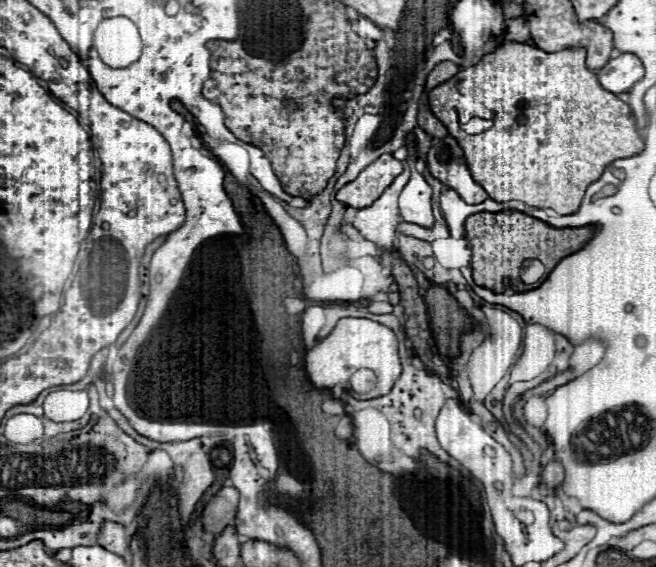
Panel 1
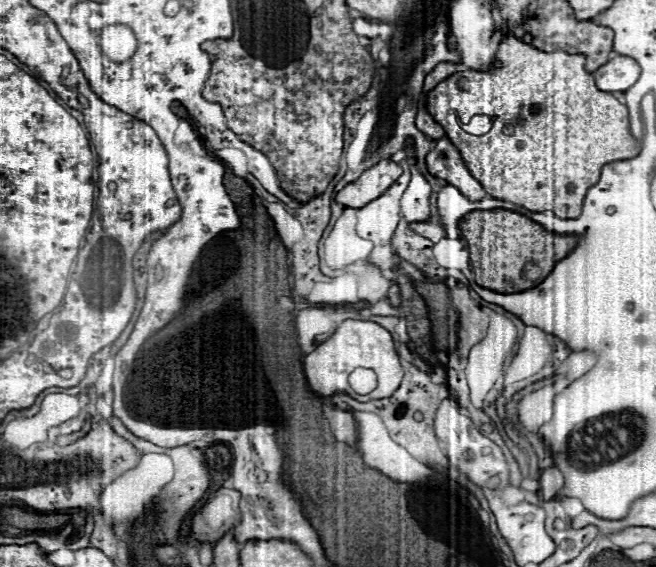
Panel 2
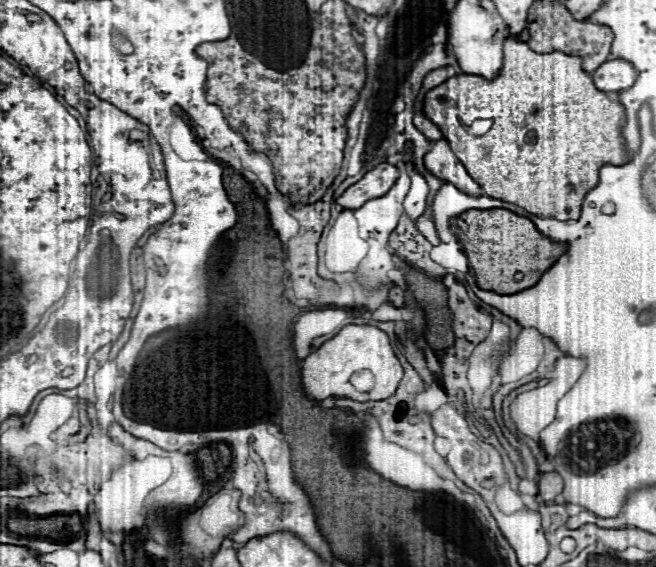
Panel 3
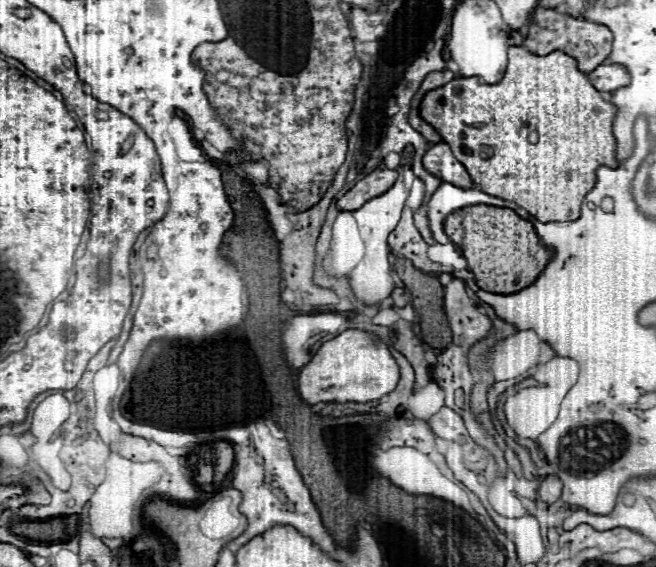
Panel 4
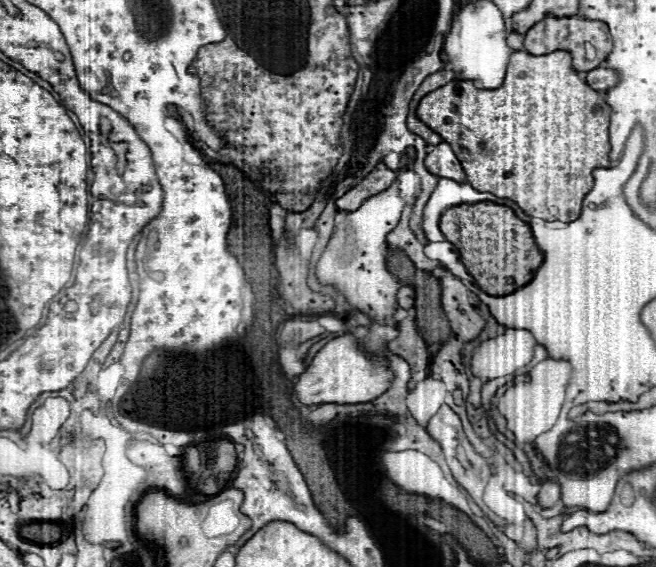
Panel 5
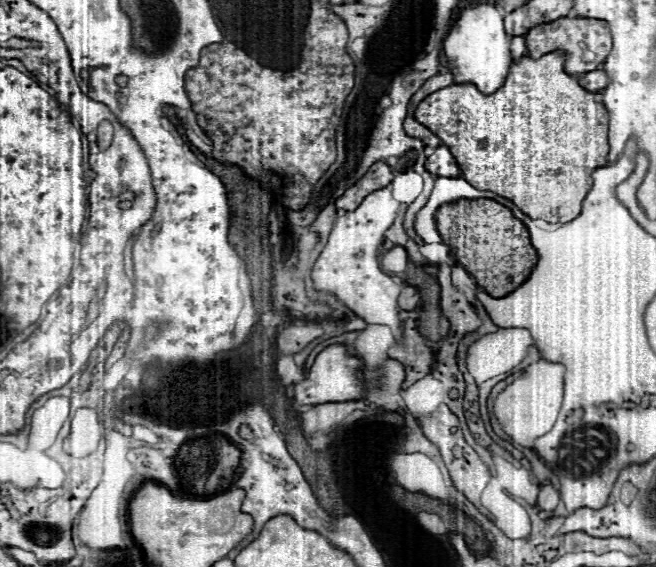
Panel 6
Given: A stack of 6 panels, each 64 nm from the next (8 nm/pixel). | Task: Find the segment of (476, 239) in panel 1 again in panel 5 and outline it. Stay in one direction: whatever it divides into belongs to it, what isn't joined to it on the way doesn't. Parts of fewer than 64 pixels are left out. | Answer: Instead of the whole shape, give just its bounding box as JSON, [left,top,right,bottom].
[440,202,544,296]

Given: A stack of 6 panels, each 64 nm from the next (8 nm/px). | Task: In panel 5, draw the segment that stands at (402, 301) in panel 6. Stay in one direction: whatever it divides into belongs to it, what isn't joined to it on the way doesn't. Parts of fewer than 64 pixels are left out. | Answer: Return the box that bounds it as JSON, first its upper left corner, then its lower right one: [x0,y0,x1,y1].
[396,286,414,308]

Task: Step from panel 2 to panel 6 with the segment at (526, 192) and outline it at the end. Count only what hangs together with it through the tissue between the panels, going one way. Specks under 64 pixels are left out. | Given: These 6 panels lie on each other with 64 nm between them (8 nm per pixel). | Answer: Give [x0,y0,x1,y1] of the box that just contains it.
[414,52,608,224]

